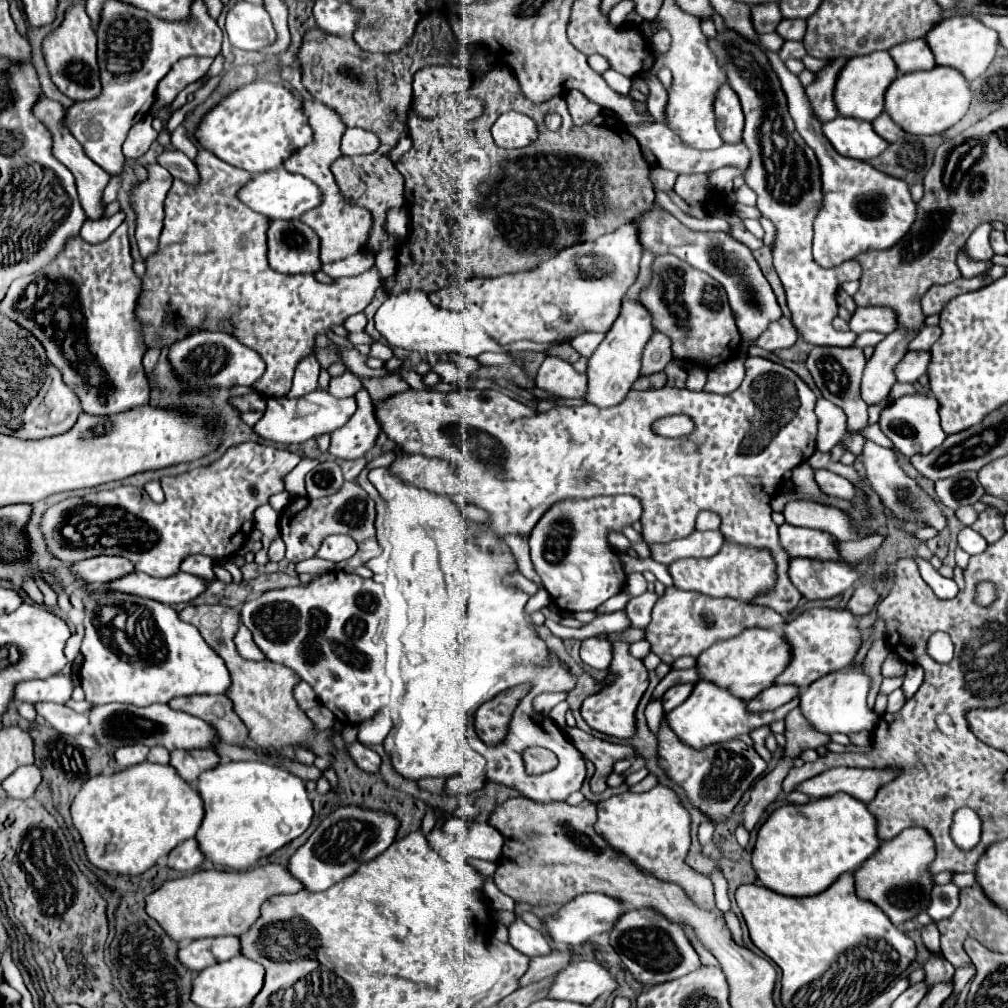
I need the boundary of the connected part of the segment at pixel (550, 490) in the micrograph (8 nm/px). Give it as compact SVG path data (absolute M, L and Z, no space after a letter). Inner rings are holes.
M748 357L742 385L724 397L706 391L696 393L688 389L662 387L650 391L630 391L620 405L606 409L582 405L554 407L546 413L538 413L492 389L460 389L450 393L408 389L382 401L374 401L374 413L378 413L380 429L406 453L440 457L450 461L460 475L472 475L474 483L470 485L470 497L466 501L486 509L492 515L490 523L494 531L500 535L530 533L538 519L554 503L596 495L628 493L638 497L644 507L640 523L646 543L666 543L686 537L694 531L696 515L702 509L716 511L722 517L720 531L726 541L768 547L776 559L778 583L768 595L758 597L754 603L772 607L778 613L790 613L802 595L788 579L790 555L780 547L778 527L770 517L770 499L776 495L784 473L804 463L816 451L814 405L814 391L794 371L764 357ZM756 399L766 399L766 411ZM674 413L684 413L694 419L696 431L690 437L664 439L650 431L650 423L654 419Z

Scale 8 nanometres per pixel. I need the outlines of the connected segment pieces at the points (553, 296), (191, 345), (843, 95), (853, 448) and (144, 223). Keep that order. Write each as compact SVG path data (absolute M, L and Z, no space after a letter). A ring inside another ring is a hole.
M628 223L614 233L602 235L594 243L576 243L564 249L550 261L538 265L538 269L506 273L492 279L466 279L430 293L430 301L440 309L466 313L500 345L520 339L552 343L586 331L606 333L620 313L622 297L634 283L634 277L638 277L640 257L642 247L638 243L638 233L634 225ZM588 255L594 255L594 277L582 273L578 265L578 257Z
M198 331L194 335L188 335L182 341L176 341L170 347L170 363L174 365L176 373L186 379L188 383L198 385L254 385L262 373L266 371L266 365L262 357L250 347L244 347L236 337L230 337L222 331Z
M886 51L848 59L846 65L840 69L834 85L834 101L838 113L844 117L874 121L884 111L884 91L896 77L898 77L898 69Z
M847 435L842 441L840 441L840 444L842 444L848 452L854 453L854 455L858 456L862 452L865 440L866 439L863 436L853 436L850 439L850 436Z
M148 165L148 181L138 183L134 189L136 211L136 239L140 255L146 259L158 249L158 237L164 219L164 199L172 187L172 175L162 165Z

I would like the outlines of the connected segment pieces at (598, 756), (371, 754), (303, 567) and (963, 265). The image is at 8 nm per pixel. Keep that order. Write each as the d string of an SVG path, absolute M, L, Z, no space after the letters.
M564 727L566 737L572 741L572 745L588 759L594 763L596 771L594 777L590 779L590 787L594 793L602 793L606 789L606 779L612 773L612 767L616 761L622 759L632 759L636 755L636 749L630 745L622 743L610 743L606 739L598 739L582 729L572 729Z
M356 741L348 749L350 749L350 755L354 757L354 761L356 761L356 765L360 769L370 771L370 773L376 773L380 769L380 763L382 763L380 755L376 751L372 751L370 747L366 747L366 745L362 745L362 743Z
M313 557L304 561L301 561L296 565L296 571L298 574L302 573L313 573L313 574L323 574L334 570L335 563Z
M964 246L958 252L957 264L960 272L965 278L978 277L982 273L986 273L990 269L990 261L970 261L970 258L965 254Z

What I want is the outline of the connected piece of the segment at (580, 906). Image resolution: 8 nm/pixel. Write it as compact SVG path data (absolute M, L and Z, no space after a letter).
M586 893L586 895L578 895L574 901L566 903L560 911L546 915L542 921L546 925L546 931L550 935L550 939L558 945L558 947L576 947L604 931L610 931L616 923L616 919L624 913L624 905L618 903L612 897L600 895L600 893Z

